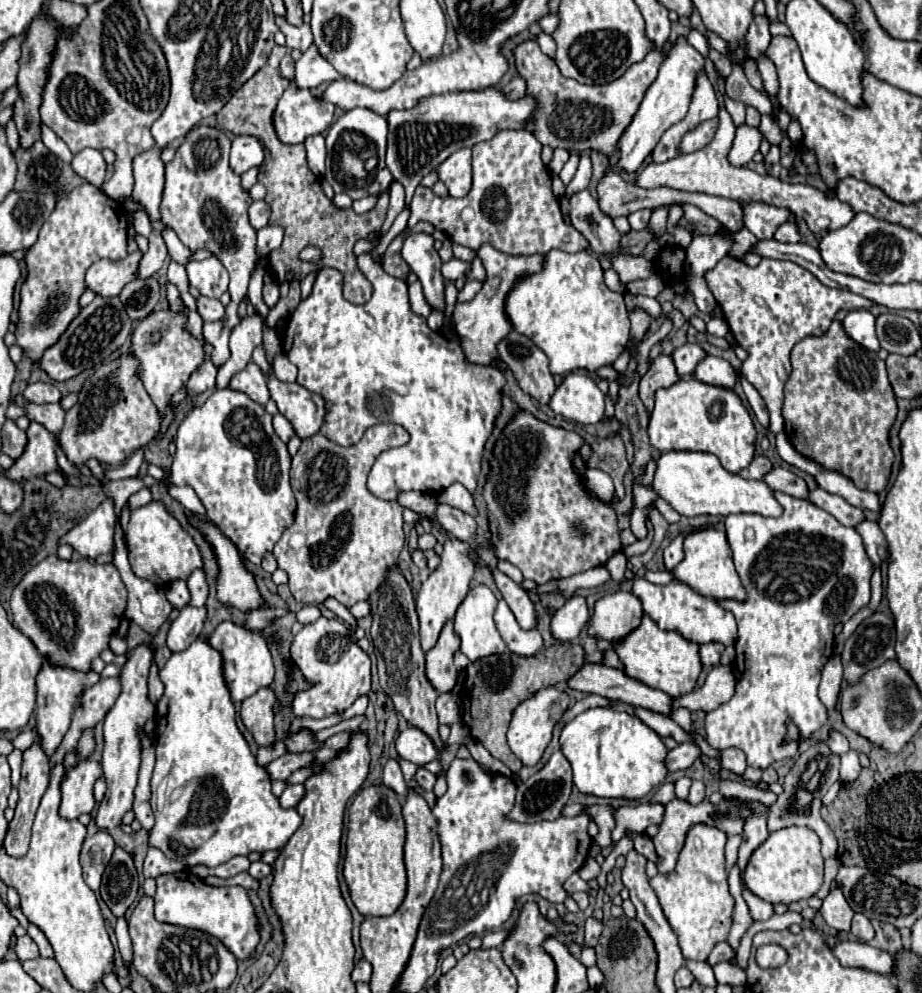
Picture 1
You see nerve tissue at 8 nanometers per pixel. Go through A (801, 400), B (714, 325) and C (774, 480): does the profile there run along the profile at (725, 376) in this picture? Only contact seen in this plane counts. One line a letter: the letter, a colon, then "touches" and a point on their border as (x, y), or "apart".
A: apart
B: apart
C: apart

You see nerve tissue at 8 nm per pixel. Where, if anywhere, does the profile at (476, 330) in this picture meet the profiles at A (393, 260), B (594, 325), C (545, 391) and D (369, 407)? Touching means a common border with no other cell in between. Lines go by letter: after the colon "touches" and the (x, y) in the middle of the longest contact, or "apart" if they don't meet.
A: apart
B: touches (514, 285)
C: touches (498, 343)
D: touches (469, 360)

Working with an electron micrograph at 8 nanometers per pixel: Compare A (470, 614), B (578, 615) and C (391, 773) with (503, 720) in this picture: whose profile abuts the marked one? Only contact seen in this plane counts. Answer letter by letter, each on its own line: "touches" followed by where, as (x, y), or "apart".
A: touches (489, 656)
B: touches (565, 642)
C: apart

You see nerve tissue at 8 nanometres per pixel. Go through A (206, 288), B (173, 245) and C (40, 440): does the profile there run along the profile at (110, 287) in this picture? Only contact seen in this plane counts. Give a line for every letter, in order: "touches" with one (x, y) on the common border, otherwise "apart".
A: apart
B: apart
C: apart

